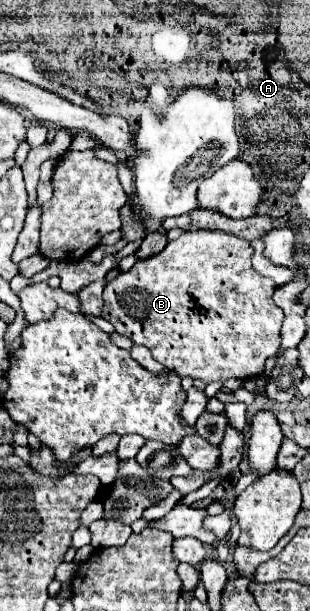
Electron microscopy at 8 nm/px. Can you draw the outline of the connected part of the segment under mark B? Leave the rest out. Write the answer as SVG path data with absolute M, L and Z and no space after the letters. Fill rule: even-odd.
M219 230L185 232L181 238L169 242L159 254L155 254L155 256L151 256L147 260L137 260L129 272L123 272L115 280L111 280L105 286L105 292L103 292L105 306L103 306L101 316L113 324L113 328L115 328L117 334L123 334L123 336L131 338L135 344L147 346L153 352L153 358L157 362L161 362L169 370L175 370L181 378L183 376L201 378L207 384L217 382L217 380L227 380L227 378L239 378L239 380L255 378L255 376L259 376L263 372L265 360L271 358L271 356L277 356L277 352L279 352L279 346L281 346L281 322L283 322L283 316L285 314L283 314L283 310L279 306L273 304L273 292L277 288L275 282L271 278L265 278L265 276L261 276L261 274L257 274L253 270L253 266L251 266L251 254L253 254L253 250L251 250L249 242L243 240L243 238L239 238L239 236L225 234L225 232L219 232Z

